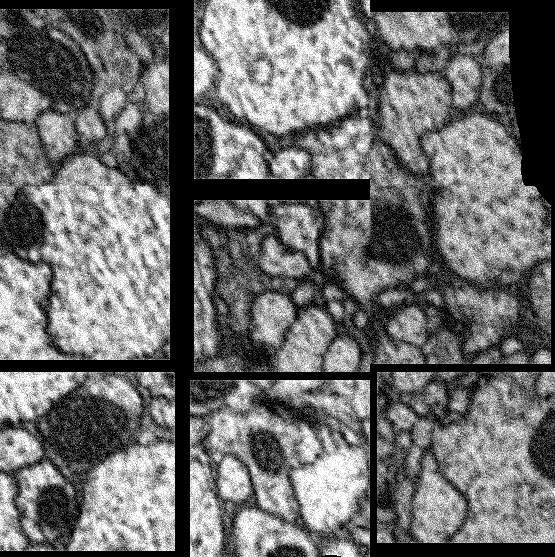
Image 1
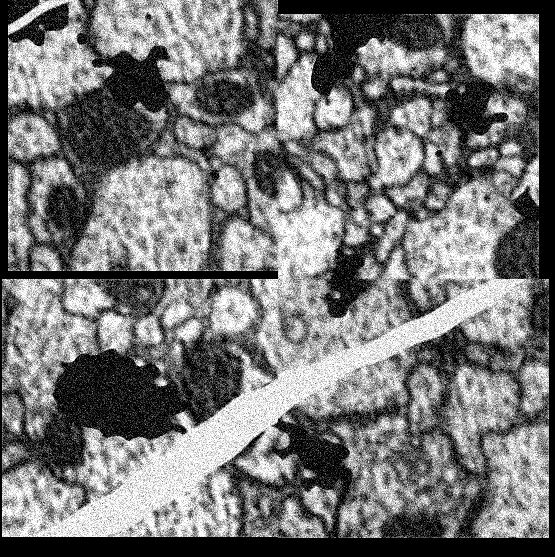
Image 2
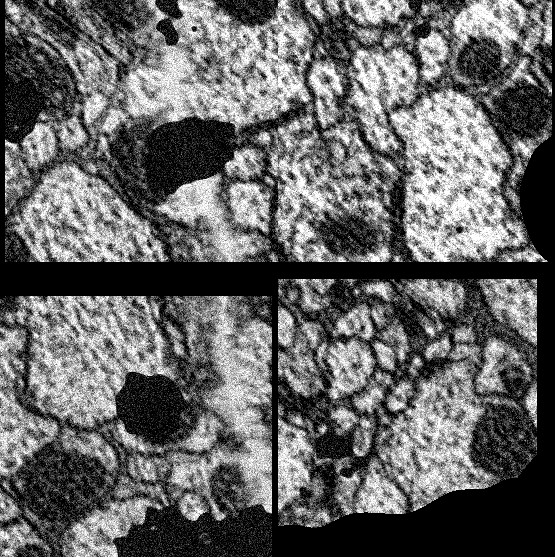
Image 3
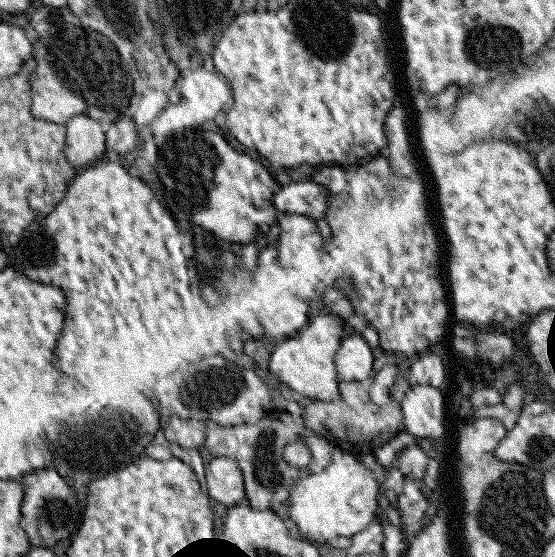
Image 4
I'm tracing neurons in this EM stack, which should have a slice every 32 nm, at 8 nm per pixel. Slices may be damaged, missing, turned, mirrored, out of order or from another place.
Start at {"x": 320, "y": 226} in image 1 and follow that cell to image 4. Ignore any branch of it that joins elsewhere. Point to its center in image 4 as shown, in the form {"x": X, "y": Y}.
{"x": 301, "y": 245}

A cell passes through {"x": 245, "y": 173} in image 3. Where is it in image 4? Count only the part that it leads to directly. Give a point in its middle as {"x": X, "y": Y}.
{"x": 311, "y": 199}

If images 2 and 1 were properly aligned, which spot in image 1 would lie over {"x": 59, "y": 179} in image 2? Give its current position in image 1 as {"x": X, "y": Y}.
{"x": 47, "y": 482}

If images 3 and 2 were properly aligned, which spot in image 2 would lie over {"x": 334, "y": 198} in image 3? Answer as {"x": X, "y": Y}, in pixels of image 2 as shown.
{"x": 409, "y": 506}

